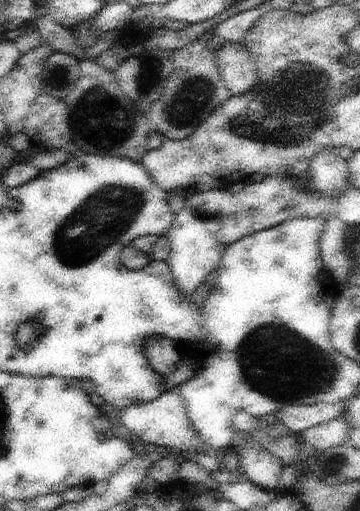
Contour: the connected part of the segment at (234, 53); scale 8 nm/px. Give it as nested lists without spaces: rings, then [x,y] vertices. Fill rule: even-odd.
[[[225,41],[216,53],[221,78],[231,96],[241,96],[259,82],[253,53],[242,42]]]

